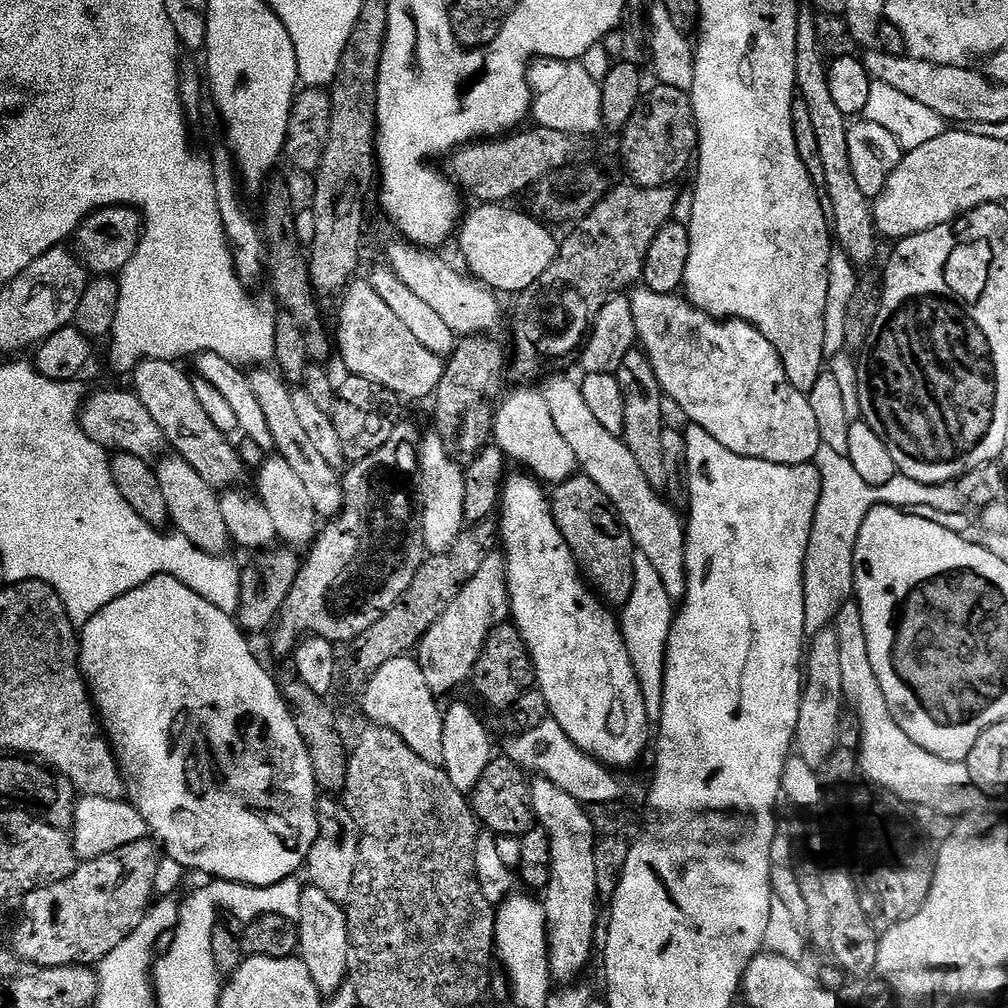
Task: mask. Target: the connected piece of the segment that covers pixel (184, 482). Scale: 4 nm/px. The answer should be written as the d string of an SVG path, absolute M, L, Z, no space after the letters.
M168 454L160 462L161 464L157 463L154 469L158 483L162 486L163 497L166 498L164 508L169 511L171 527L179 535L190 538L190 542L194 542L198 550L211 556L224 556L228 546L230 547L230 539L225 519L219 510L220 496L217 489L206 486L206 481L198 478L198 470L194 470L194 466L190 466L190 462L186 462L180 456Z

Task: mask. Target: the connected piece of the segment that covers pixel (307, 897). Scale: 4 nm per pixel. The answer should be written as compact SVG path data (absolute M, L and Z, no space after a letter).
M308 886L304 888L295 919L300 930L298 958L304 963L306 970L310 970L310 978L314 978L314 986L318 986L321 997L328 998L340 987L345 987L348 978L348 913L324 891Z

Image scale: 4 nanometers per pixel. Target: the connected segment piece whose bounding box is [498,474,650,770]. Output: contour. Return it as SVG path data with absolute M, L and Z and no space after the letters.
M528 474L509 475L504 481L498 509L498 540L502 545L504 569L508 579L508 606L511 623L522 634L536 668L536 684L546 698L551 719L566 730L570 742L586 754L613 770L625 770L640 760L644 747L649 747L648 711L634 674L634 662L626 650L620 621L592 591L580 574L566 538L552 517L552 505L541 481Z

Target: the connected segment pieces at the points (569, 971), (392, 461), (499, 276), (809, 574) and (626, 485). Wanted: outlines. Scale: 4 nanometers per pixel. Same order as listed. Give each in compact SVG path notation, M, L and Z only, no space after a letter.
M539 778L531 781L532 785L532 809L536 815L536 824L546 830L546 834L550 838L550 858L552 859L552 877L548 883L548 887L542 896L544 905L544 913L546 914L546 930L548 931L548 965L552 971L553 981L557 985L567 986L573 982L579 981L580 976L584 972L584 967L592 958L592 943L597 943L598 932L596 936L596 900L598 901L598 893L596 891L596 875L594 874L594 846L596 845L596 831L592 825L592 817L589 809L578 802L578 798L570 798L570 794L566 794L566 790L562 790L558 786L554 786L554 782L542 780Z
M401 422L396 425L394 434L390 434L390 442L386 442L386 446L374 450L374 454L370 454L370 458L362 458L361 460L355 461L343 473L344 508L341 510L340 515L331 517L325 523L328 524L325 528L323 525L319 529L316 539L307 551L306 559L300 565L298 578L294 578L294 586L290 586L290 594L286 594L286 602L282 606L280 615L277 616L276 623L270 632L270 637L272 636L272 652L274 655L291 657L295 653L296 647L299 646L300 641L309 636L326 638L331 644L337 646L343 646L347 640L352 640L351 642L359 641L360 636L366 634L366 630L370 630L370 626L374 626L374 622L378 622L378 618L382 618L382 614L386 614L386 610L390 610L390 606L397 604L406 594L406 590L410 590L410 582L414 582L414 574L418 574L418 570L422 567L426 559L424 527L420 524L422 504L414 495L414 485L420 479L420 453L418 449L421 439L422 432L419 432L414 425Z
M480 204L476 206L476 209L469 216L467 213L463 217L458 228L458 237L460 236L460 252L464 255L465 262L468 263L469 269L467 268L467 271L475 279L497 293L519 294L530 286L534 286L534 282L538 282L538 278L542 278L542 274L546 274L546 270L550 270L550 262L554 262L556 257L558 240L557 237L552 237L551 230L544 225L547 223L541 222L535 215L508 207L512 206L505 206L504 204Z
M821 443L815 458L820 475L820 497L812 523L808 553L804 559L804 601L806 602L805 633L813 637L824 629L831 629L844 604L854 596L854 546L858 542L858 530L866 522L866 514L877 504L891 508L930 506L947 514L965 511L964 500L952 484L927 484L914 482L914 478L896 475L882 486L870 486L854 470L847 455L835 452Z
M556 376L542 385L542 391L546 407L550 409L550 418L554 418L554 426L558 426L558 434L562 434L570 450L574 450L579 471L588 476L590 482L602 490L602 494L606 494L612 511L618 514L622 526L626 526L630 534L632 547L650 558L650 566L654 566L658 578L662 578L666 594L673 602L683 601L688 571L684 541L686 524L681 513L656 488L650 486L646 474L642 474L642 466L638 466L623 439L610 434L596 421L575 379L572 381L568 376Z

